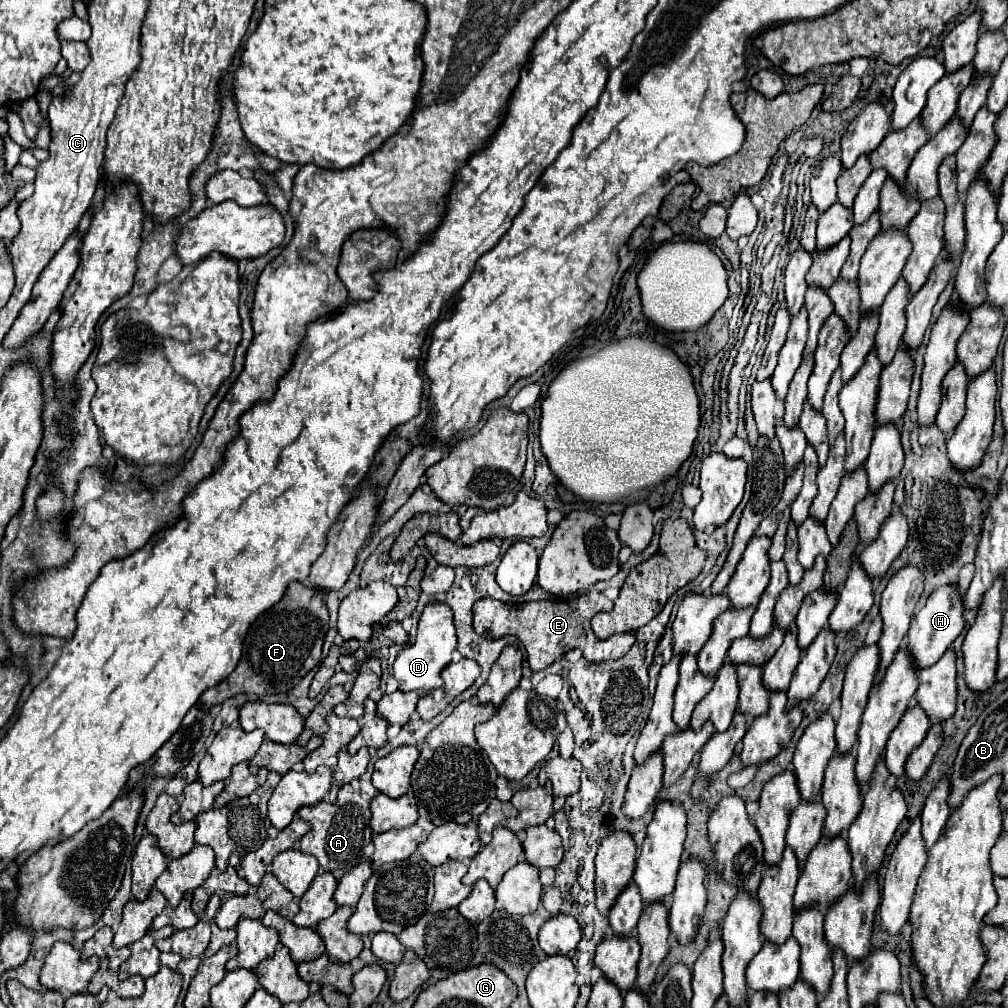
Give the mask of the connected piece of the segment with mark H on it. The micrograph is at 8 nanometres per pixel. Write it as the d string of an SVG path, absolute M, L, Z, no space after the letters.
M939 587L927 597L927 603L913 617L909 633L907 633L909 651L911 651L913 659L915 659L917 669L929 667L929 665L937 663L937 659L941 659L941 655L947 651L947 647L955 641L955 637L965 627L963 611L965 611L965 605L963 605L963 597L961 597L957 587L955 587L955 595L953 595L953 587Z

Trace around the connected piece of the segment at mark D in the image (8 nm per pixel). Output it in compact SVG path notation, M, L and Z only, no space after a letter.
M429 603L423 609L423 615L419 619L417 639L411 647L403 647L393 663L393 675L399 683L401 691L433 691L443 685L441 671L445 665L451 663L451 653L457 647L455 637L455 625L453 625L453 611L447 603Z

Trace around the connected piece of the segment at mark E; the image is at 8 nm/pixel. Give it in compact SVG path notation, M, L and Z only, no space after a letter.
M597 591L583 593L575 599L529 601L523 605L511 605L511 603L495 601L491 597L483 597L473 605L473 617L475 617L473 627L475 627L475 633L485 639L499 639L503 635L517 637L525 645L531 671L541 671L549 667L567 649L581 649L587 661L599 663L599 661L623 657L633 645L633 633L613 635L605 641L593 635L589 621L597 611L603 611L603 609L609 609L609 599Z

